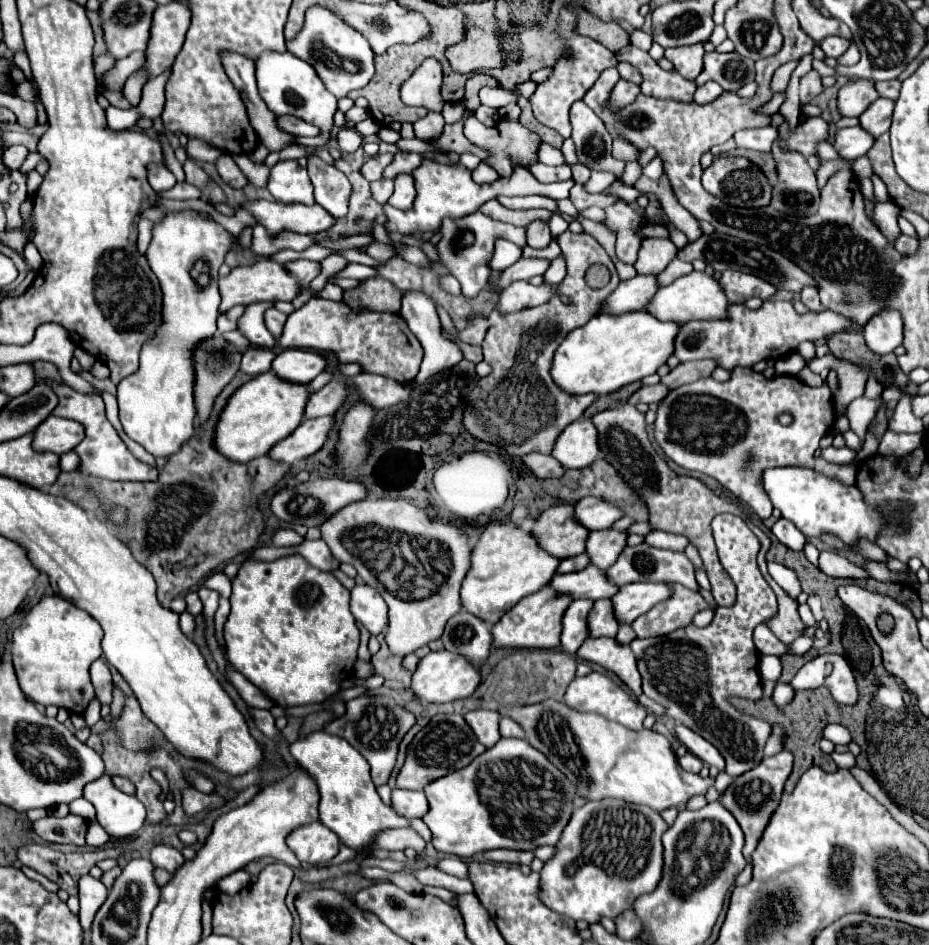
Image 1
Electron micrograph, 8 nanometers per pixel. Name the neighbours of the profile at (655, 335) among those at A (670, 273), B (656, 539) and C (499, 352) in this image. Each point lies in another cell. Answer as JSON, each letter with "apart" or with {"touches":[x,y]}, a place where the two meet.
{"A":"apart","B":"apart","C":{"touches":[551,362]}}

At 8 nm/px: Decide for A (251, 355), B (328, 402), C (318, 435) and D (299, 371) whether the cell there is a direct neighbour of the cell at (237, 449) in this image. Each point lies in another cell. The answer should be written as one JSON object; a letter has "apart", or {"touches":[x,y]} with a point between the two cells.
{"A":{"touches":[261,374]},"B":{"touches":[305,406]},"C":{"touches":[283,438]},"D":{"touches":[287,380]}}

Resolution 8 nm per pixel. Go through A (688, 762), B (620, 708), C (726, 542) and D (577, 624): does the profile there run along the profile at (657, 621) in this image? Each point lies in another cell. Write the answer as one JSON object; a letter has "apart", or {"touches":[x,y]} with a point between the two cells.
{"A":"apart","B":"apart","C":{"touches":[663,635]},"D":"apart"}

